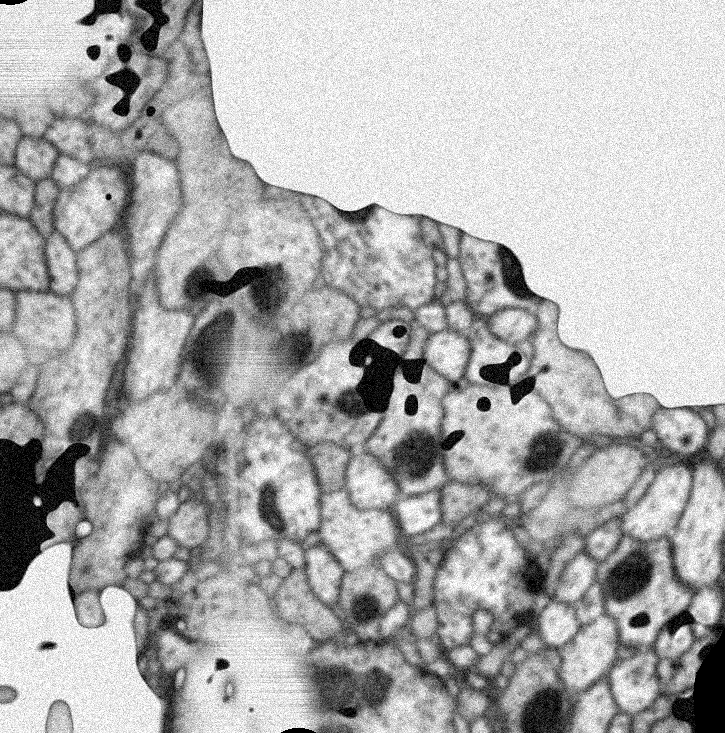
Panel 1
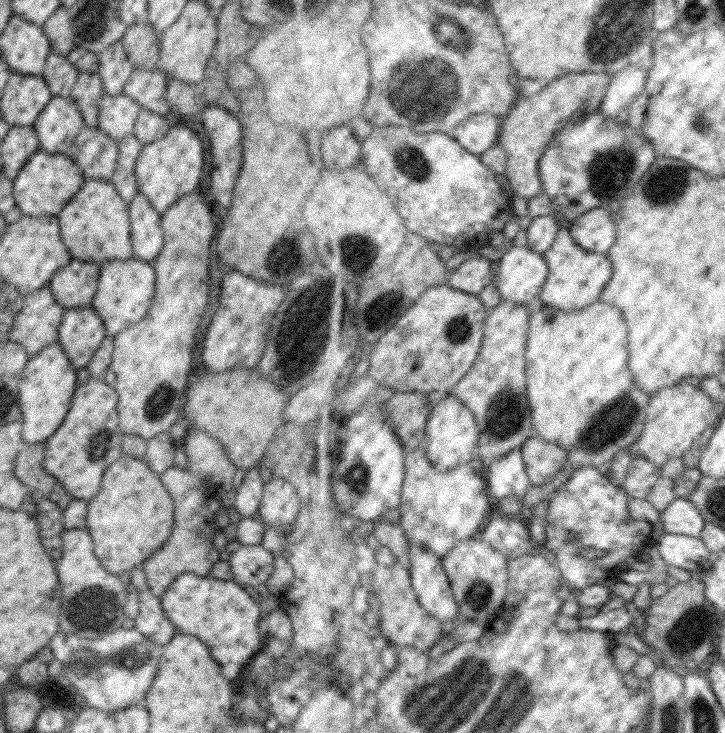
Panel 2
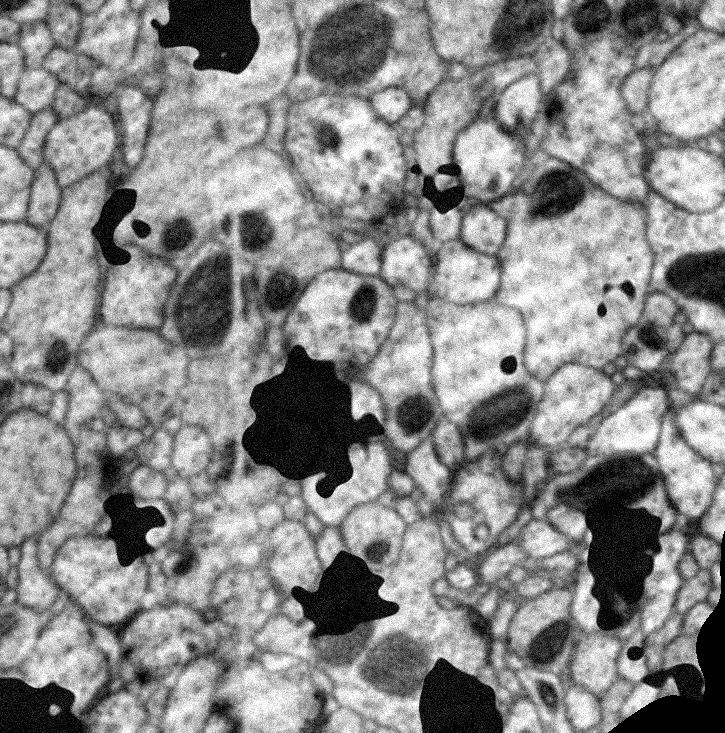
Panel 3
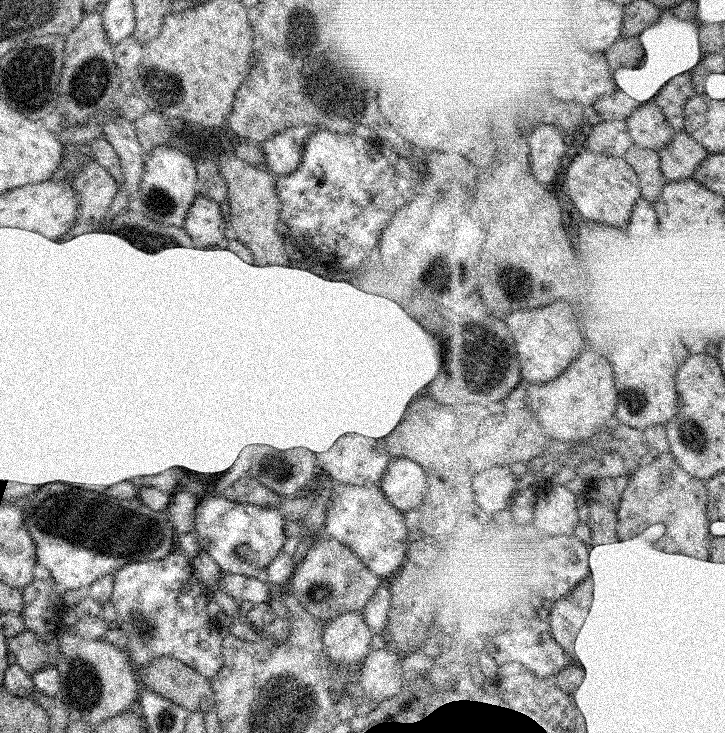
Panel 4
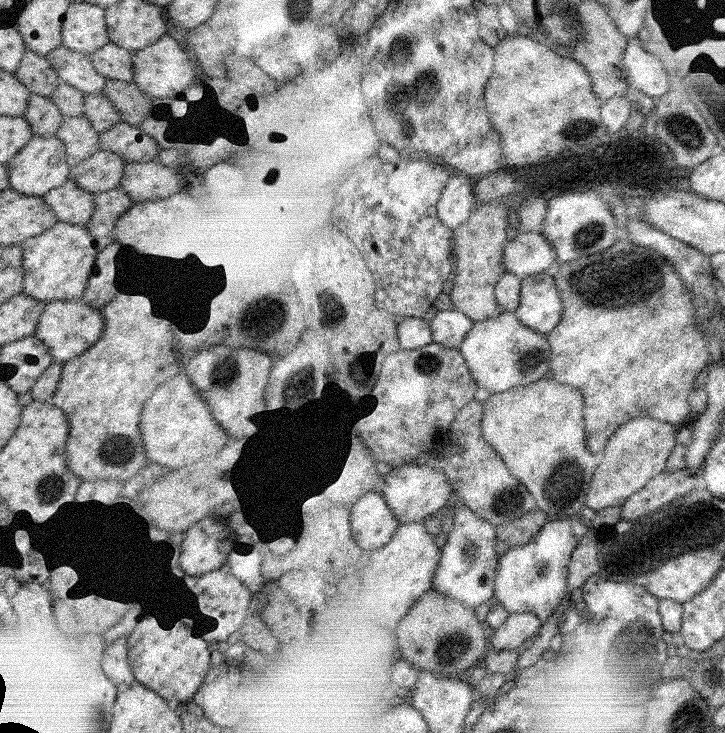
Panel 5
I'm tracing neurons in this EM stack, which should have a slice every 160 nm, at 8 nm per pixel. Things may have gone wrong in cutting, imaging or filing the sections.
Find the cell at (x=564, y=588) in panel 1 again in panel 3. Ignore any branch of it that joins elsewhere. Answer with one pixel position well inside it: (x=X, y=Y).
(x=568, y=521)

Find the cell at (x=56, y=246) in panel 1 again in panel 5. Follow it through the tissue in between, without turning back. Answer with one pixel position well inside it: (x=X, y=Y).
(x=106, y=273)

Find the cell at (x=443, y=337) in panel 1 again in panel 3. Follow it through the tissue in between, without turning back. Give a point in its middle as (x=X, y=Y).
(x=406, y=262)

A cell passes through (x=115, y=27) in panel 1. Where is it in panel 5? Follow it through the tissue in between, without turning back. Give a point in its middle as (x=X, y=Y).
(x=161, y=70)

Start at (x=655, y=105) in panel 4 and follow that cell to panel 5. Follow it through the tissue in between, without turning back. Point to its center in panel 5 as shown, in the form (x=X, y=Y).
(x=97, y=173)

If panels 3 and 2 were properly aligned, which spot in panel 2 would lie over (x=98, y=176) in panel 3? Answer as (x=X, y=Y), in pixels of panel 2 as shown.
(x=197, y=207)

